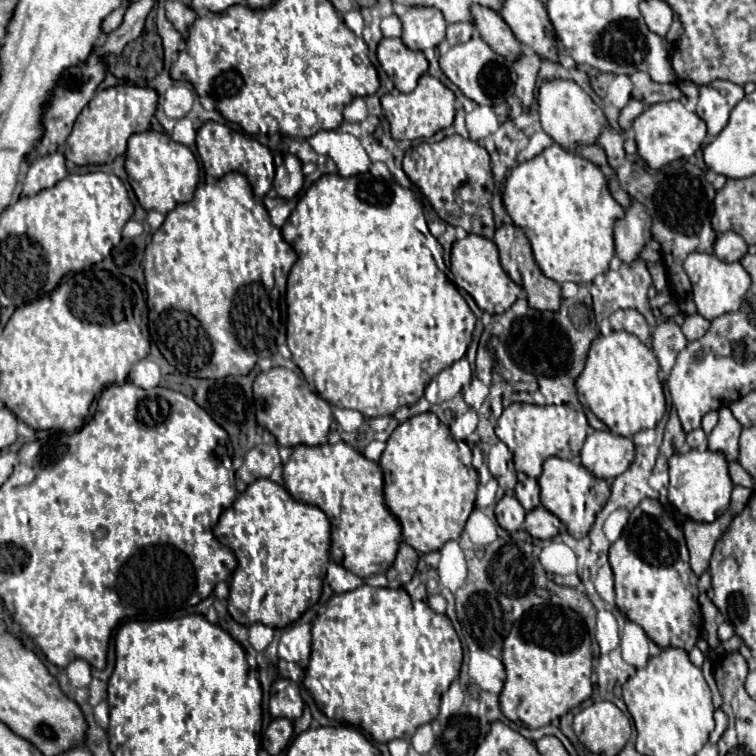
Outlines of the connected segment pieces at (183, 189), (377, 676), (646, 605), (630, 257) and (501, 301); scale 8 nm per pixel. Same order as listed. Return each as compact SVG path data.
M140 132L128 140L126 172L139 204L144 210L158 210L168 214L176 204L192 200L198 184L198 162L188 146L174 142L162 132Z
M362 584L356 590L330 598L326 612L312 624L309 660L302 684L310 690L318 708L328 718L364 730L376 742L390 742L396 738L410 740L418 726L438 716L442 695L460 674L462 644L446 614L434 612L426 602L416 602L413 606L402 588L394 590Z
M642 500L628 518L628 524L620 536L610 546L610 566L614 572L614 586L616 586L616 606L620 612L626 614L628 620L642 626L644 632L652 642L660 648L684 648L686 652L694 648L700 636L702 614L696 602L698 598L698 578L688 564L688 548L684 540L682 526L670 518L658 500Z
M634 202L632 208L626 210L626 216L616 222L614 228L616 256L622 262L630 264L640 258L644 246L650 242L650 226L652 220L640 202Z
M468 234L464 240L456 240L452 246L452 260L450 260L450 272L454 276L454 284L458 288L464 288L480 310L486 310L488 314L504 314L522 294L522 288L516 286L510 276L502 270L498 260L498 248L492 240Z

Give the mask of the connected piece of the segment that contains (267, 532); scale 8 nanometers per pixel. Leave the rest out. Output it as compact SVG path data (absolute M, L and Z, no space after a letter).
M268 478L250 484L236 502L222 512L214 536L238 558L228 596L228 612L238 624L252 626L262 622L270 628L286 628L320 598L322 583L315 576L322 576L330 564L330 522L320 508L294 500L284 486Z

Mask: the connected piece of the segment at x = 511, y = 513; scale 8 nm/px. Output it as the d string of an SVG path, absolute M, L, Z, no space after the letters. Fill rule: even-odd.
M506 494L496 504L496 520L508 532L516 532L524 524L524 516L526 516L526 512L524 512L522 504L512 494Z

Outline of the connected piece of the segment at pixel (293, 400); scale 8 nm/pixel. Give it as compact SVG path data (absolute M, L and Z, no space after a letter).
M272 368L268 372L258 374L254 382L254 404L258 424L268 428L280 446L318 446L328 442L330 426L332 426L332 406L320 398L310 384L288 368Z

